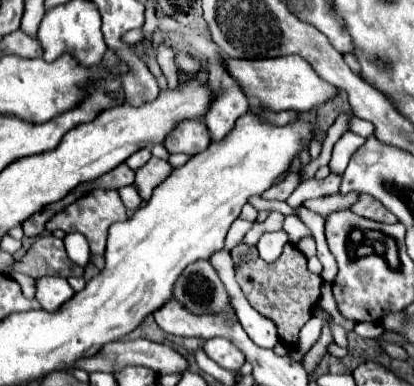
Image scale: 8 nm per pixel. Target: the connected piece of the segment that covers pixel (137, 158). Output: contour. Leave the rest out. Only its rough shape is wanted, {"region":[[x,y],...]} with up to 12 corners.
{"region":[[145,147],[133,153],[125,163],[131,169],[145,165],[151,151]]}

